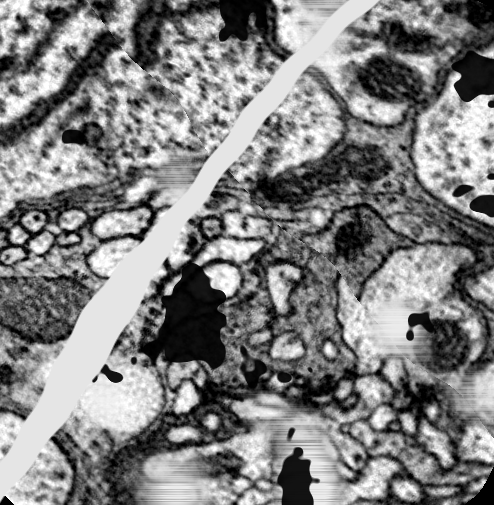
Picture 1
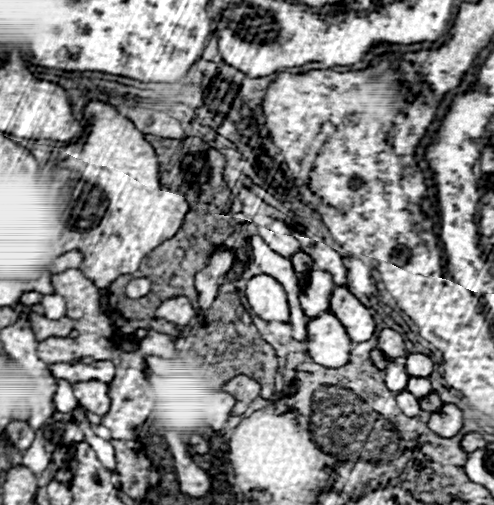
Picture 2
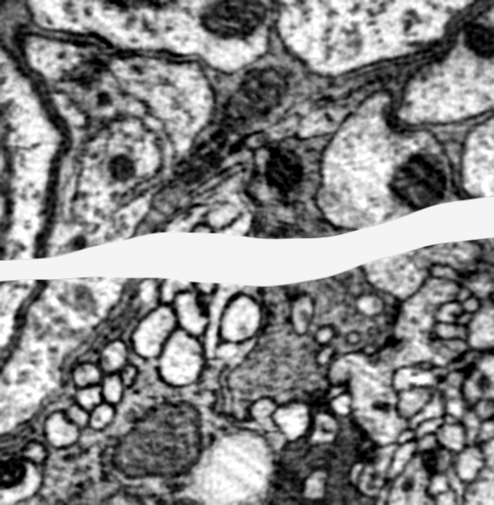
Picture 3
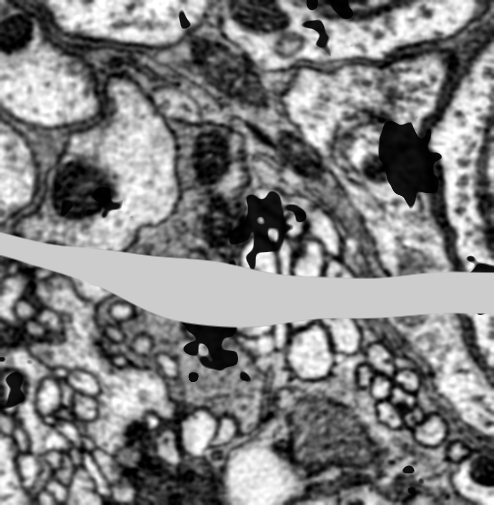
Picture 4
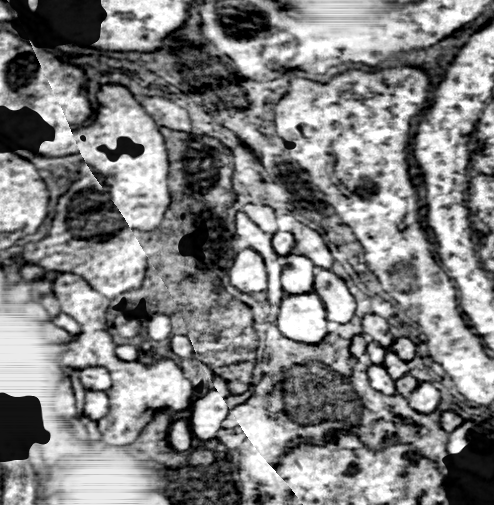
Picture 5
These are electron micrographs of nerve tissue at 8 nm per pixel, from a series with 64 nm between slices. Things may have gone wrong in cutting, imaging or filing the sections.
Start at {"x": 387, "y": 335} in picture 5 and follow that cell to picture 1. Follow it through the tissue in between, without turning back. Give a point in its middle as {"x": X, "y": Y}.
{"x": 70, "y": 220}

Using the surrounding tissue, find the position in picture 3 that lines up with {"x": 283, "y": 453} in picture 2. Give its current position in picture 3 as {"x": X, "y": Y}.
{"x": 225, "y": 472}

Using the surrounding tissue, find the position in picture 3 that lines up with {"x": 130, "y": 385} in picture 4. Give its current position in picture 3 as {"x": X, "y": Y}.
{"x": 361, "y": 376}

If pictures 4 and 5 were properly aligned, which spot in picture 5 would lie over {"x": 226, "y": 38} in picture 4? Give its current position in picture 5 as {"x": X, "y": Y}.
{"x": 215, "y": 47}

